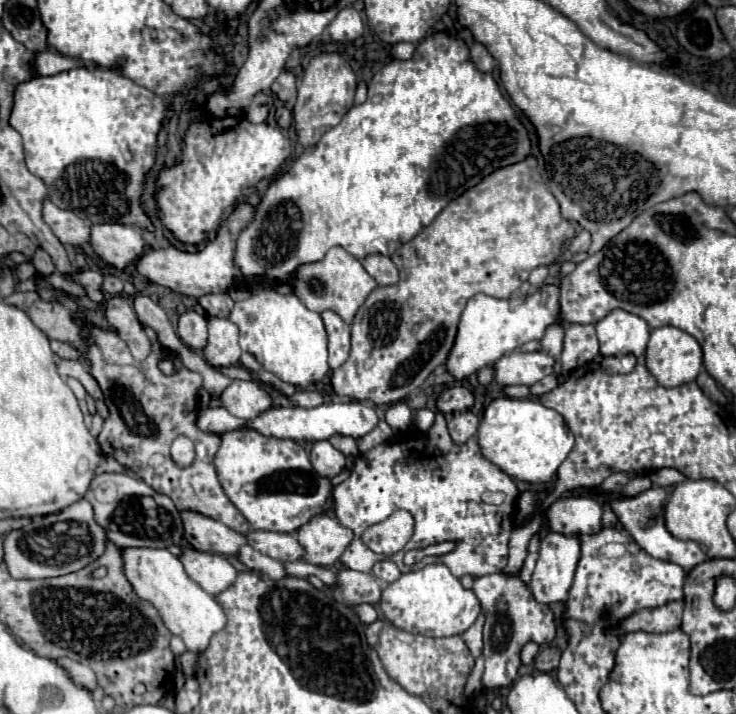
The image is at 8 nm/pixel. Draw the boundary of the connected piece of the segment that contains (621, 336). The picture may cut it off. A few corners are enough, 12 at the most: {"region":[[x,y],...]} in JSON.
{"region":[[629,311],[595,323],[601,355],[641,357],[649,325]]}

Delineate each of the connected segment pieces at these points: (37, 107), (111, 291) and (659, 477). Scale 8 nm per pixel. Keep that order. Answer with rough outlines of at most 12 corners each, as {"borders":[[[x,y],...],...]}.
{"borders":[[[115,69],[19,83],[9,125],[49,199],[141,211],[161,97]],[[107,275],[103,291],[107,297],[123,293],[123,281]],[[671,467],[649,473],[655,485],[667,487],[685,481],[685,475]]]}

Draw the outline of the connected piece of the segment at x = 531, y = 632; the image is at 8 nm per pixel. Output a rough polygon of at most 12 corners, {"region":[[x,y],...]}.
{"region":[[519,575],[475,577],[485,689],[517,679],[525,643],[555,639],[553,611]]}

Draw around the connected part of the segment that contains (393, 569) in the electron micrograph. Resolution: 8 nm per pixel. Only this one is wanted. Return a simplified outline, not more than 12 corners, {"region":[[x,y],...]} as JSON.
{"region":[[393,561],[375,563],[371,573],[385,583],[401,577]]}

